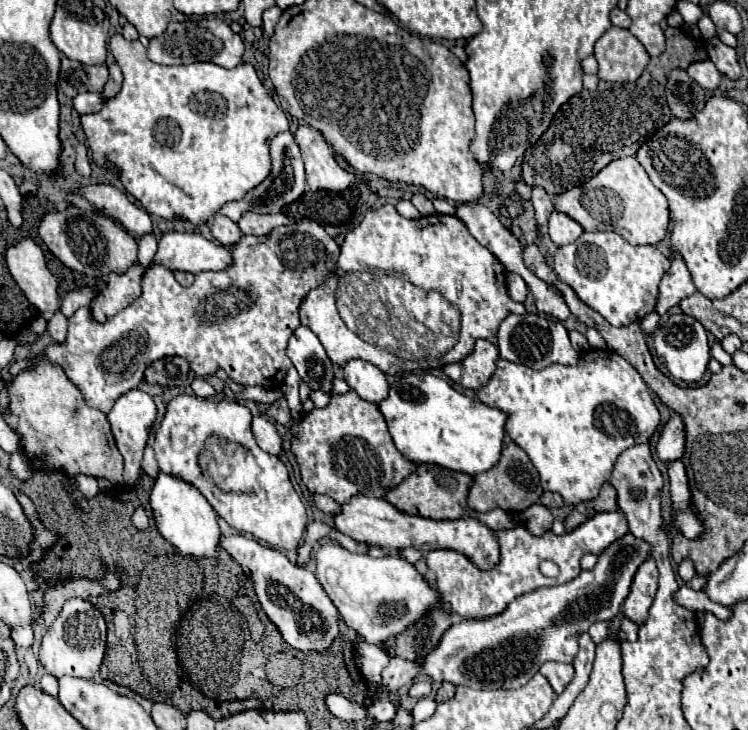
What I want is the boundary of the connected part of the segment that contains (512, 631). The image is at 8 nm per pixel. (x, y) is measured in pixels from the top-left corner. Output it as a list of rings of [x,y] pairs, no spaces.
[[[625,534],[617,542],[613,542],[607,550],[599,554],[597,566],[593,570],[583,570],[575,580],[551,586],[551,588],[537,588],[529,594],[515,598],[509,608],[501,616],[493,616],[489,620],[461,620],[449,626],[449,630],[441,636],[439,644],[423,658],[423,660],[405,660],[399,656],[391,656],[389,666],[383,670],[383,682],[389,686],[389,692],[397,692],[399,688],[413,682],[417,676],[429,676],[435,682],[451,682],[455,686],[463,684],[473,690],[495,690],[495,688],[521,688],[525,686],[541,668],[541,664],[555,660],[555,662],[573,662],[577,656],[577,640],[581,636],[581,618],[583,618],[583,632],[597,620],[609,622],[621,610],[621,604],[629,596],[633,578],[637,568],[651,556],[651,544],[633,534]]]

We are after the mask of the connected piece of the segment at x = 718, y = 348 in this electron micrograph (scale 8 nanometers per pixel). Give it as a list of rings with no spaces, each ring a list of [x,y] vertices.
[[[715,342],[715,344],[711,346],[711,356],[713,356],[717,362],[721,362],[723,366],[729,366],[729,364],[731,364],[731,356],[723,350],[721,342]]]

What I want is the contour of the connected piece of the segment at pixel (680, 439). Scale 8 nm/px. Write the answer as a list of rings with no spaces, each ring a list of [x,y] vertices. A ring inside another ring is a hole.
[[[673,414],[671,420],[665,424],[661,438],[657,442],[657,456],[663,462],[679,460],[685,452],[685,424],[679,414]]]

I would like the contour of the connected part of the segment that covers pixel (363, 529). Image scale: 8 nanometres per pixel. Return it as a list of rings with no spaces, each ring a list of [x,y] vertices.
[[[353,496],[349,504],[341,506],[341,514],[335,518],[335,526],[339,532],[351,536],[357,542],[365,542],[379,548],[415,548],[419,552],[431,550],[455,550],[467,556],[479,570],[491,570],[499,564],[499,542],[495,532],[479,522],[477,518],[461,518],[461,520],[429,520],[423,516],[413,516],[397,510],[387,500]]]

